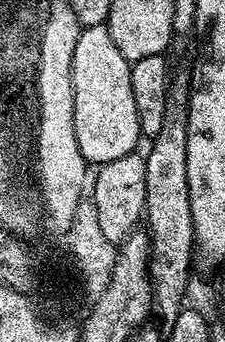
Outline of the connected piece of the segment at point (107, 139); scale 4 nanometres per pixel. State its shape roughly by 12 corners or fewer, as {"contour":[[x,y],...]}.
{"contour":[[105,24],[72,55],[74,134],[97,167],[139,148],[131,62]]}

